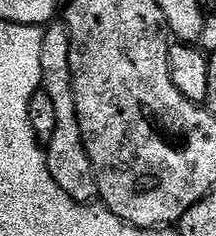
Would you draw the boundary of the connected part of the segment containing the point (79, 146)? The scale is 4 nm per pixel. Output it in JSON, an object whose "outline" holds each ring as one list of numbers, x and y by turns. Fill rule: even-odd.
{"outline":[[51,22,46,25,43,34,43,49,41,50,41,66,43,67,42,91,53,98,53,107,57,109,57,131,45,145,49,174,53,174,53,182,69,194,79,204,94,201,99,194,97,174,93,170,93,162,85,150,85,142,81,134,81,126,77,122,77,106,71,85,71,70,73,67,73,45,67,25,62,22]]}

